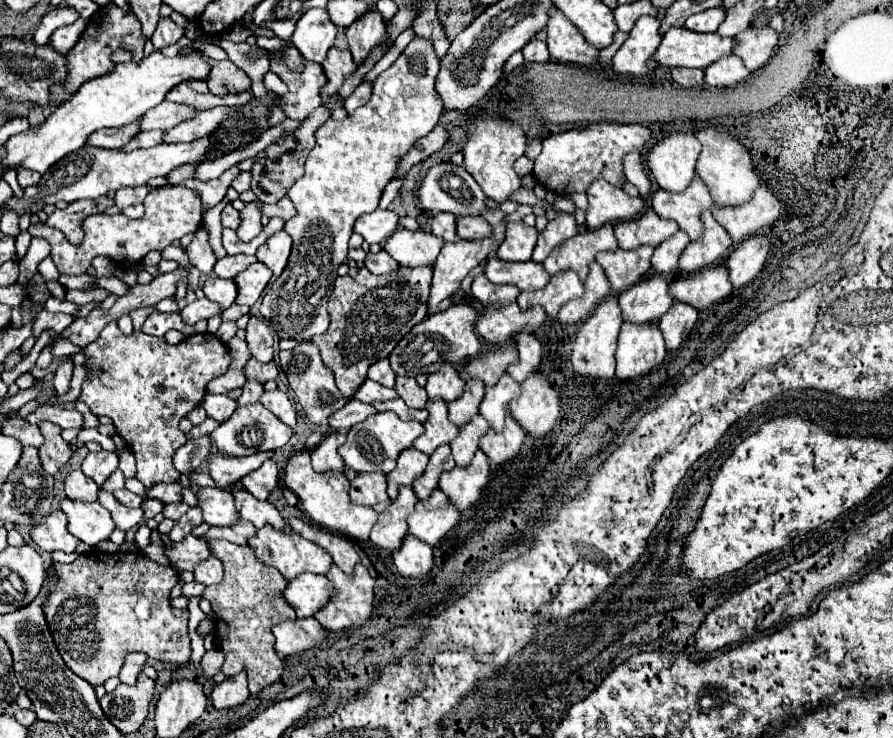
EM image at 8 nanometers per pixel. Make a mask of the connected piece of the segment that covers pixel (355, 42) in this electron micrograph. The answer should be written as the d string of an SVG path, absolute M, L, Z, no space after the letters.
M377 9L369 11L367 15L357 19L347 29L349 51L351 51L355 63L363 63L363 55L367 55L367 51L371 51L371 47L379 47L379 43L383 43L383 45L387 43L387 39L383 39L383 35L387 35L385 29L387 27Z

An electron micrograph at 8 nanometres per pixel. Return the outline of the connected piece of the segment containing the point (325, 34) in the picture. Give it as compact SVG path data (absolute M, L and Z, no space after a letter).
M325 9L307 11L295 27L291 43L299 49L303 59L323 63L327 59L327 51L333 47L337 37L337 27L331 23Z

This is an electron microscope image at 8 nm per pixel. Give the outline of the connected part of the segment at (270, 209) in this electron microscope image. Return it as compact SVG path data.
M283 197L277 205L261 205L261 215L265 215L265 217L281 217L281 219L289 219L289 217L293 217L295 215L295 207L293 207L293 203L291 203L291 199L289 197Z

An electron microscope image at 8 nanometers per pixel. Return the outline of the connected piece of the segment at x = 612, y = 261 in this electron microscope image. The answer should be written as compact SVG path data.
M639 247L635 251L617 249L611 253L599 253L597 263L603 267L611 283L611 293L621 295L637 281L641 281L643 275L647 275L651 269L651 255L653 247Z

